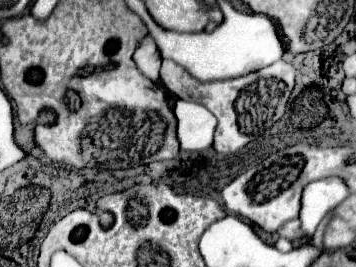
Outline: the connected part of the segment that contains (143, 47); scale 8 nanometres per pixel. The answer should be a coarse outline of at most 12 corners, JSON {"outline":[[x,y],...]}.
{"outline":[[147,34],[133,60],[149,80],[159,80],[161,56]]}

